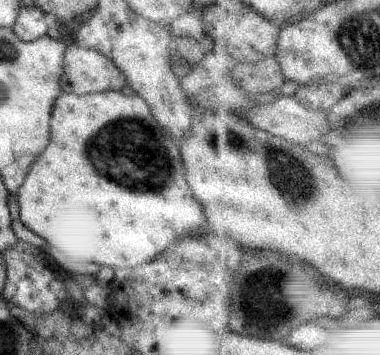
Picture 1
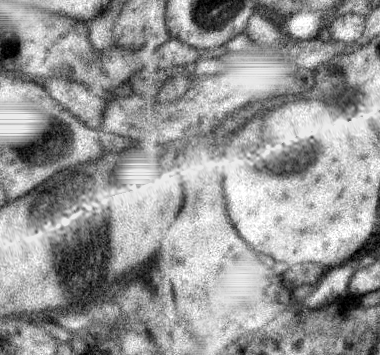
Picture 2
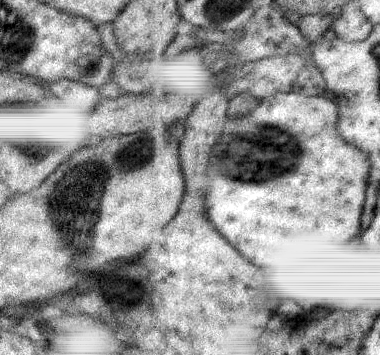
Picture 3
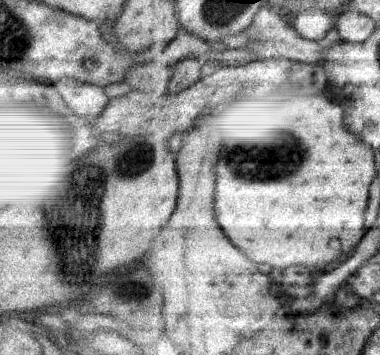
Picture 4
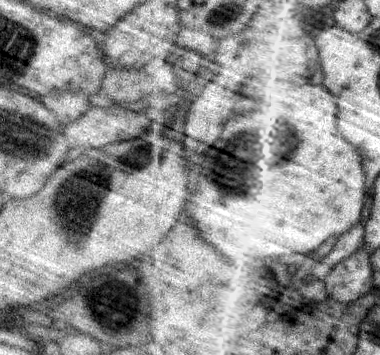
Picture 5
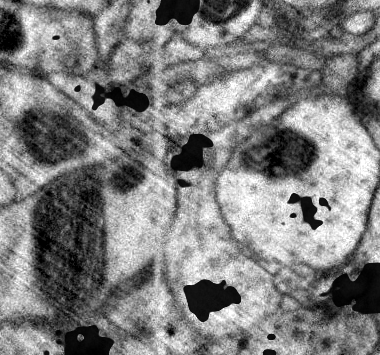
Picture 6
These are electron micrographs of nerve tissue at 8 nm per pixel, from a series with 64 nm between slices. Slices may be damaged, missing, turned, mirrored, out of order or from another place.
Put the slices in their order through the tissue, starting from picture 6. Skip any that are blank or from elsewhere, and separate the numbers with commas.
6, 2, 4, 3, 5, 1

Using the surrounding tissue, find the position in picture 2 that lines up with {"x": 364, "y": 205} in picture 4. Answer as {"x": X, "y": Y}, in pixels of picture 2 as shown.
{"x": 372, "y": 202}

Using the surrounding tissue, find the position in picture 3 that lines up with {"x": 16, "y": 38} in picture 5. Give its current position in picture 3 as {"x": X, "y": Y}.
{"x": 18, "y": 28}

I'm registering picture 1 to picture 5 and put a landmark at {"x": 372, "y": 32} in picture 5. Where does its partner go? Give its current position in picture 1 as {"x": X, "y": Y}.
{"x": 9, "y": 42}

